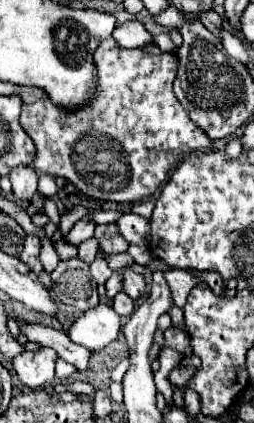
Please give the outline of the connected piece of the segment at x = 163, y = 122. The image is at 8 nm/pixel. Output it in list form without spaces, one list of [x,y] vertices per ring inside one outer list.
[[[108,37],[96,49],[94,59],[100,75],[100,93],[84,109],[70,113],[62,111],[52,105],[46,95],[32,105],[22,105],[20,125],[36,145],[36,159],[32,167],[38,173],[68,179],[92,199],[116,203],[136,203],[150,199],[168,179],[170,171],[188,153],[208,151],[212,141],[196,123],[190,121],[172,91],[172,83],[178,71],[176,53],[162,53],[154,43],[148,45],[148,53],[146,49],[122,49],[112,37]]]

